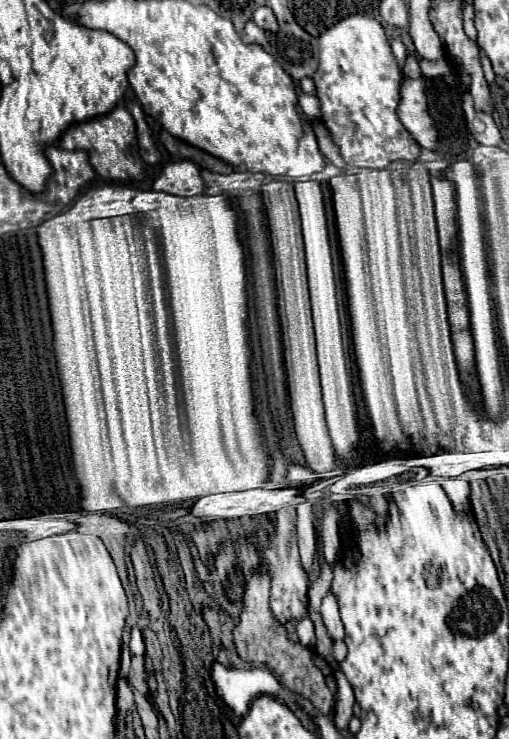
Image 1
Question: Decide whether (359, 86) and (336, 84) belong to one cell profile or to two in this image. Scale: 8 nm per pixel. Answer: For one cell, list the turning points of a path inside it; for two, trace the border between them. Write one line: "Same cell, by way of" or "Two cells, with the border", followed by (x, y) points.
Same cell, by way of (345, 89)

